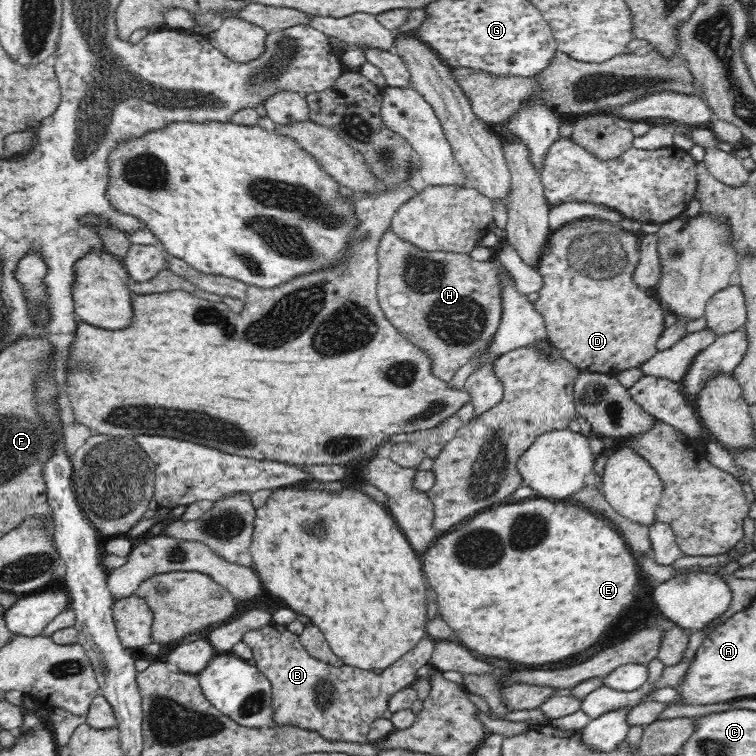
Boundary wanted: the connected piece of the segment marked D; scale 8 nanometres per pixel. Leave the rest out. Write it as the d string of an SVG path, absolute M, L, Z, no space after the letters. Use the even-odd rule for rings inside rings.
M585 218L584 220L564 225L551 234L547 250L544 252L542 260L540 260L538 268L538 271L540 271L540 274L544 278L544 286L539 291L540 296L538 300L534 302L534 307L540 311L540 315L544 316L546 327L548 327L548 333L550 333L552 343L556 350L558 350L560 355L562 355L570 364L576 366L580 371L590 371L598 374L617 376L620 372L630 370L630 368L640 369L642 364L646 364L648 359L652 358L652 356L657 353L656 344L658 338L662 336L662 331L665 329L665 308L661 306L657 299L648 296L648 294L645 293L644 288L636 286L634 285L634 282L632 282L632 274L634 274L636 264L638 264L639 245L641 240L641 238L636 238L634 232L630 232L630 256L628 256L628 262L626 262L626 266L622 268L622 272L620 272L618 276L614 276L614 278L608 278L608 280L594 280L594 278L590 278L590 258L596 258L596 254L590 254L590 230L598 230L598 228L590 228L590 222L588 218Z

